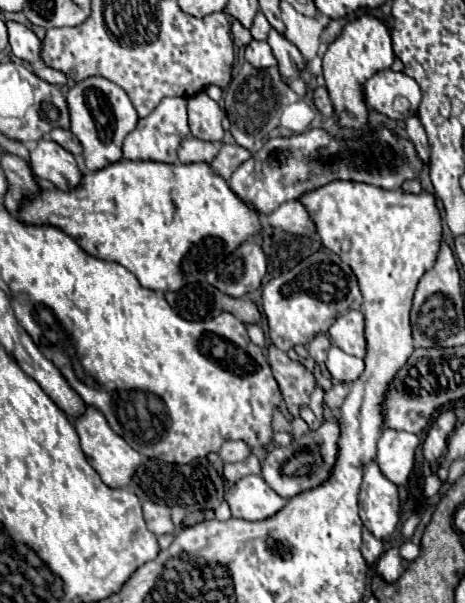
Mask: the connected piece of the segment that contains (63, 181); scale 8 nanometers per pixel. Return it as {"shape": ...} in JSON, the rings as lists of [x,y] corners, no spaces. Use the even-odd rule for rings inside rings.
{"shape":[[[42,138],[30,152],[30,166],[36,176],[52,182],[62,192],[74,190],[82,180],[82,172],[74,156],[48,138]]]}

